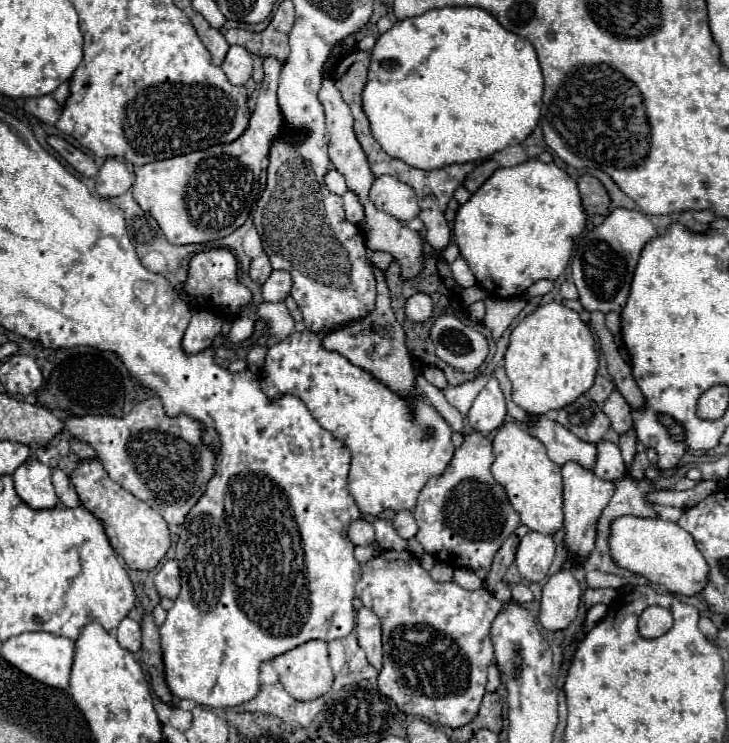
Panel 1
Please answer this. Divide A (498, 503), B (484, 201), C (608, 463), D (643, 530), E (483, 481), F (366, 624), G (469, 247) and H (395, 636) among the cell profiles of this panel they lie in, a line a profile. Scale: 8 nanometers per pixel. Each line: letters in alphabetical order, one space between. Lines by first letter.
A E
B G
C
D
F
H

